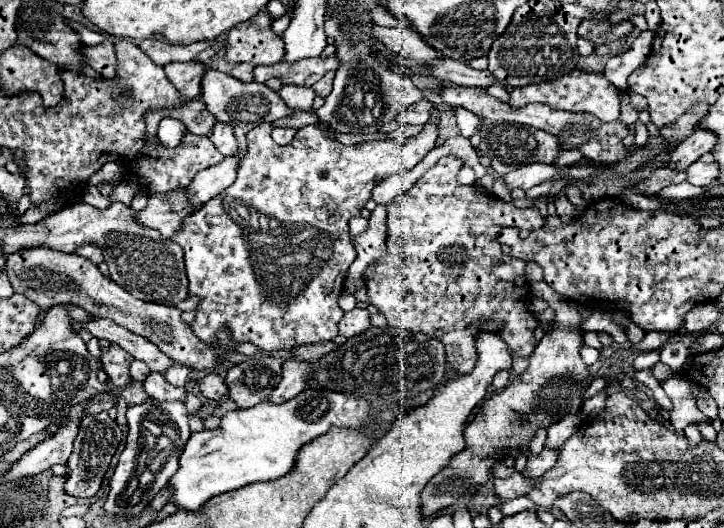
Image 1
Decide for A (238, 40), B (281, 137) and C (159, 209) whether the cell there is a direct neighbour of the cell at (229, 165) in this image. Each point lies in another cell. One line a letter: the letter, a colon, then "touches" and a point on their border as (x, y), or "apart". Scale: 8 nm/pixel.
A: apart
B: apart
C: touches (189, 199)

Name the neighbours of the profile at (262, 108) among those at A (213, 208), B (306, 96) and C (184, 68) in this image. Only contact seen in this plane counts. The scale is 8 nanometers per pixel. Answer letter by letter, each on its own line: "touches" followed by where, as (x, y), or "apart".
A: touches (257, 125)
B: touches (284, 101)
C: touches (200, 80)

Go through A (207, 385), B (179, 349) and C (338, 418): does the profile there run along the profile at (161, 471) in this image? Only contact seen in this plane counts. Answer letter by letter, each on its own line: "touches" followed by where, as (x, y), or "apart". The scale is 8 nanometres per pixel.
A: apart
B: apart
C: touches (179, 456)

